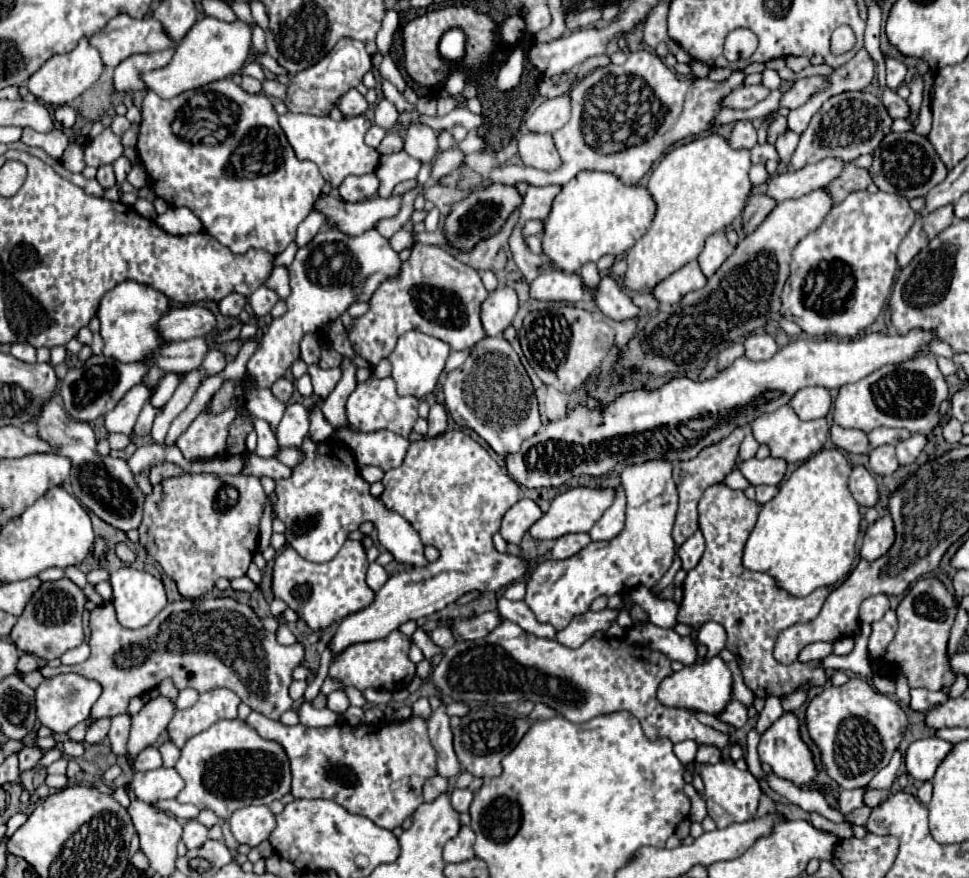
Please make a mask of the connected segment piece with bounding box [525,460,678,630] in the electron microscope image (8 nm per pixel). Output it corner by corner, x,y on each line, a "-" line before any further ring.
643,462
627,466
621,474
627,494
627,522
621,534
607,542
591,542
567,560
541,562
527,580
525,604
539,622
563,630
575,616
585,614
597,596
627,594
635,586
653,588
673,562
675,542
671,530
678,509
678,493
669,462

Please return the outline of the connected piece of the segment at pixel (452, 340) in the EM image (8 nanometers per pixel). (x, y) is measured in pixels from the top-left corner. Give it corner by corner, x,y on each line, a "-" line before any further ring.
415,242
411,256
401,264
399,274
383,280
369,300
369,310
351,320
349,340
353,350
371,366
377,366
387,358
393,352
397,338
409,330
441,338
451,350
465,350
485,336
479,318
485,298
485,286
477,270
465,266
439,246

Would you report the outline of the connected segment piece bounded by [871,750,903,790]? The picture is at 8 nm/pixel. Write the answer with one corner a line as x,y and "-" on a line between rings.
895,750
891,762
889,762
889,764
871,780
871,788
885,788
885,790
891,788
893,780
897,778
897,770
899,770
901,762
903,762
903,754
901,754
899,750

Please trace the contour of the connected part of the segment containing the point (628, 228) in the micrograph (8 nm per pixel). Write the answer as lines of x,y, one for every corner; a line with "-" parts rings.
581,172
573,182
565,184
557,194
553,208
545,220
545,228
539,234
543,256
563,272
579,272
583,264
597,262
605,254
625,254
649,228
649,222
655,214
655,202
651,194
641,186
625,186
617,176
607,172

